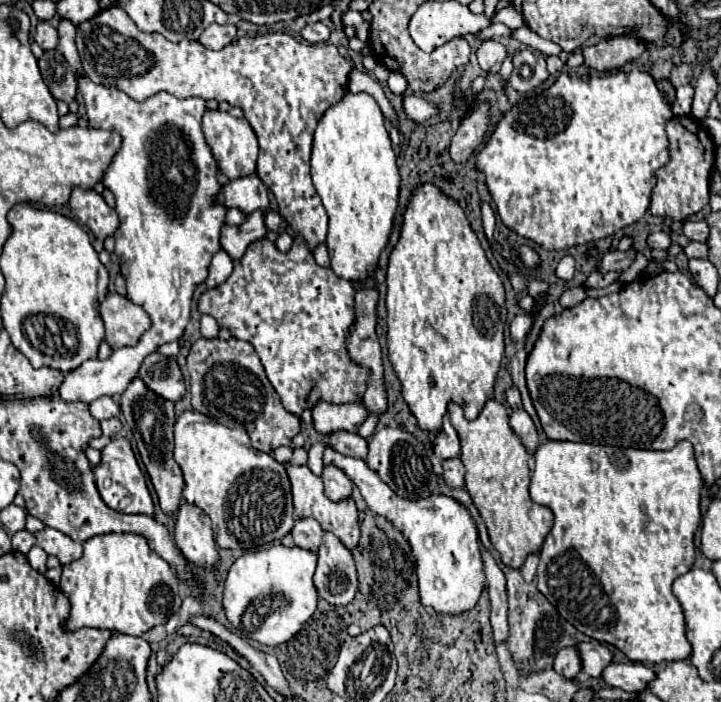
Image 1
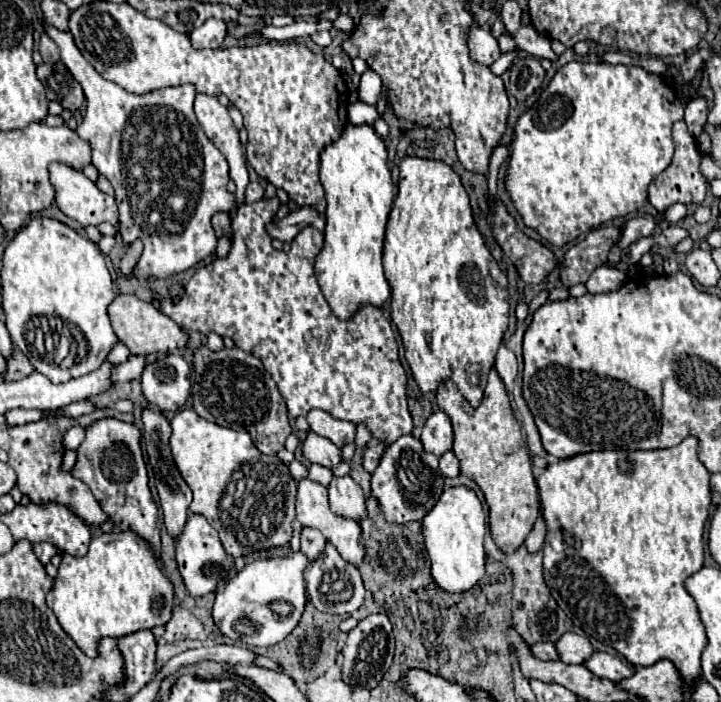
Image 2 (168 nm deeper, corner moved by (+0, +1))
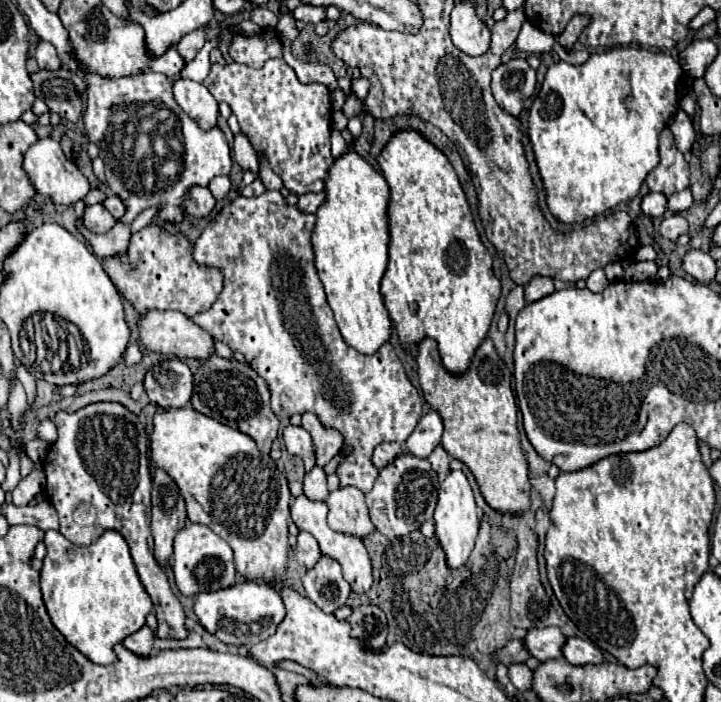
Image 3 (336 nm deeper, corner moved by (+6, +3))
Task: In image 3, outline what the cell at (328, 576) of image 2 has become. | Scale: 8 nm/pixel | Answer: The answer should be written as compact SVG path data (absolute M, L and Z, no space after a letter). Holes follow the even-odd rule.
M326 554L320 556L314 568L306 570L302 584L306 590L306 598L326 614L342 608L352 592L350 584L342 578L340 564Z

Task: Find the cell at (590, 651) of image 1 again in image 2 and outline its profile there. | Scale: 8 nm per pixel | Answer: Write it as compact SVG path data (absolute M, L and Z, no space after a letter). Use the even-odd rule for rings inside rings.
M574 632L562 634L562 638L556 642L556 650L558 658L566 664L582 664L594 652L592 644L584 636L578 636Z

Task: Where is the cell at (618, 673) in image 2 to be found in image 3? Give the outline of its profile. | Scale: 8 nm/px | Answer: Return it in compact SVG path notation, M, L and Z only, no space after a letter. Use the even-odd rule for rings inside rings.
M568 638L564 644L564 658L572 666L586 666L586 664L604 664L604 656L598 646L582 638Z

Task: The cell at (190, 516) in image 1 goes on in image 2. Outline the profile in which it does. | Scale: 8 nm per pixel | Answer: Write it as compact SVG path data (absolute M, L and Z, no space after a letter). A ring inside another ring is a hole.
M192 514L188 518L180 540L176 540L176 560L178 560L178 570L184 578L186 590L192 596L206 596L214 592L226 578L230 578L228 574L234 568L234 560L226 554L218 538L218 532L200 514Z

